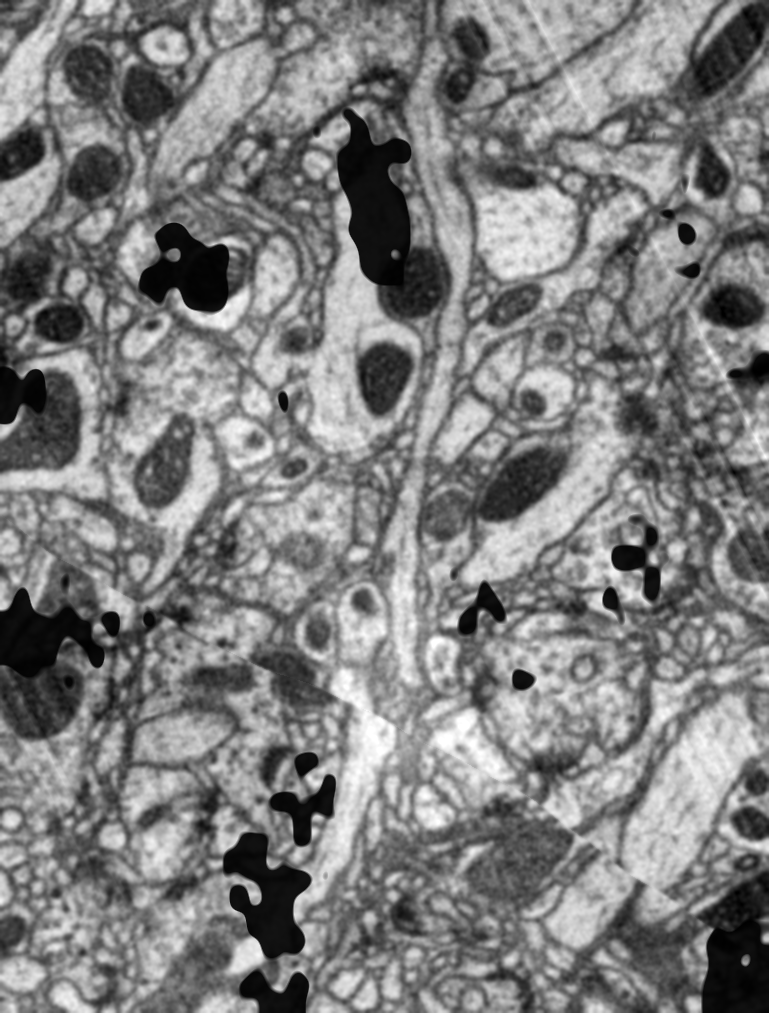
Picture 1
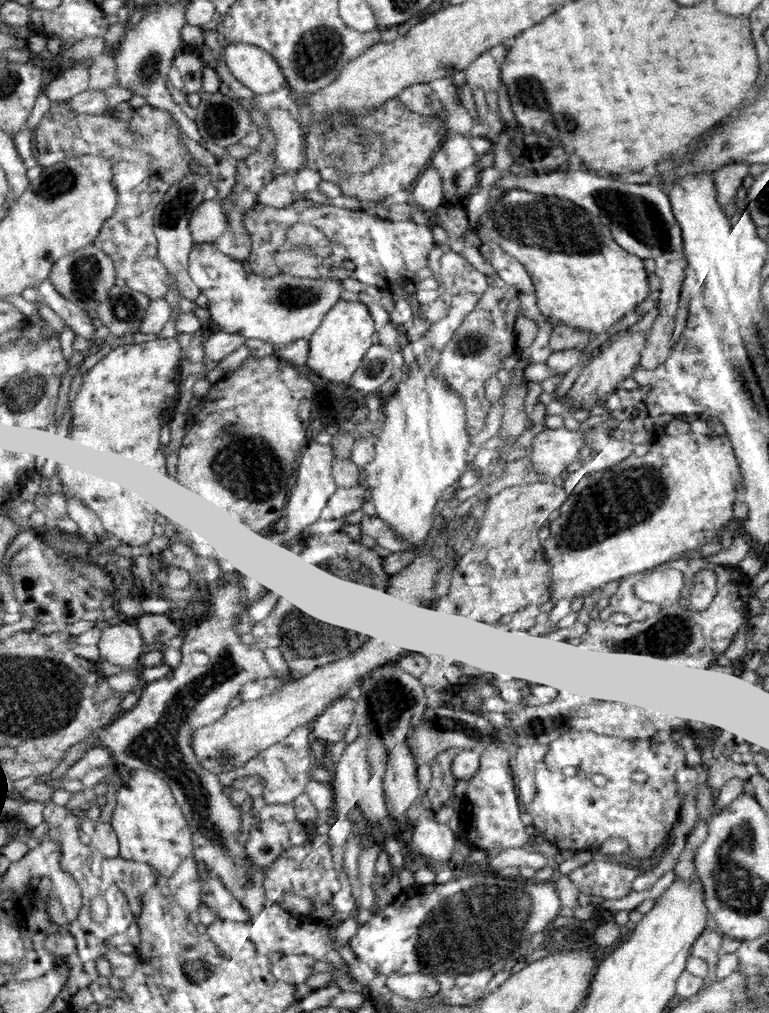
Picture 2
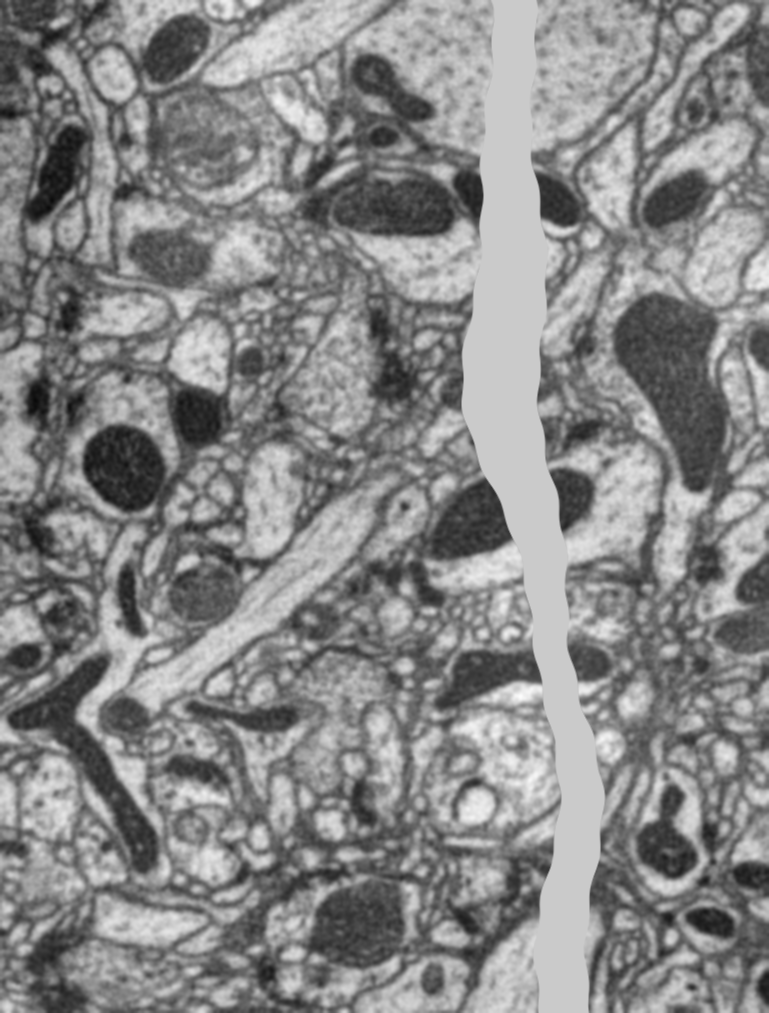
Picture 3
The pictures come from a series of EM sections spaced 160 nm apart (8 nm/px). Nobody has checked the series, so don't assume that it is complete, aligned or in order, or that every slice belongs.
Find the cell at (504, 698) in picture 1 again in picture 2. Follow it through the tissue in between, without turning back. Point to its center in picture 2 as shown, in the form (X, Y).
(573, 814)

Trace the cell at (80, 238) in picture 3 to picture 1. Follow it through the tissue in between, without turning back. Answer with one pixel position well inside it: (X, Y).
(90, 231)

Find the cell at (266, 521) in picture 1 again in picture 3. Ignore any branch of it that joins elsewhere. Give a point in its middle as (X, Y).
(199, 591)

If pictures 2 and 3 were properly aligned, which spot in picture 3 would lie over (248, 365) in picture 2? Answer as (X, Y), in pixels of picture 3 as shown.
(116, 368)

